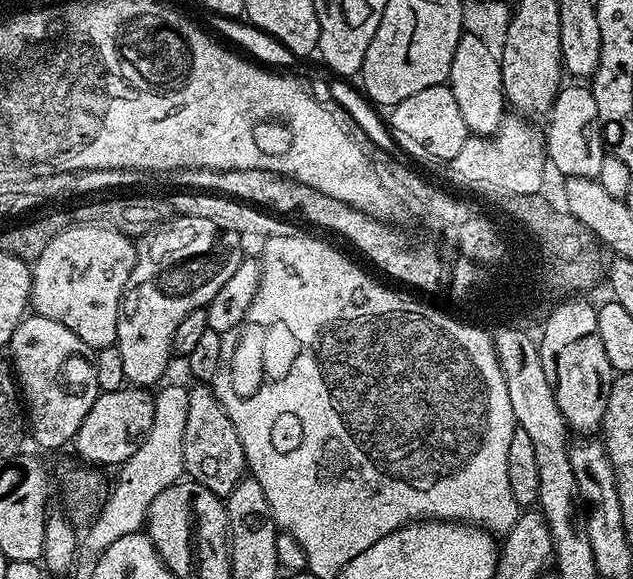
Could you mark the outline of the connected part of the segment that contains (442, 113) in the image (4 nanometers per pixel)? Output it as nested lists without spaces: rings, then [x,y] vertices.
[[[442,83],[406,97],[406,101],[391,108],[389,115],[386,122],[401,152],[404,150],[416,159],[429,159],[440,165],[448,164],[462,150],[470,134],[466,121],[462,121],[458,101],[454,101],[454,93]]]

